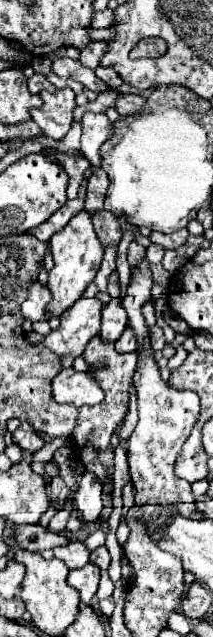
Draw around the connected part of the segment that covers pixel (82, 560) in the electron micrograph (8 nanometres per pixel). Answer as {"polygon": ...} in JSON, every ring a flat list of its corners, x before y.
{"polygon":[[76,540,72,546,58,546,54,550,54,556,64,560,68,568,80,568,80,566,84,566,88,562,90,550,82,542]]}

